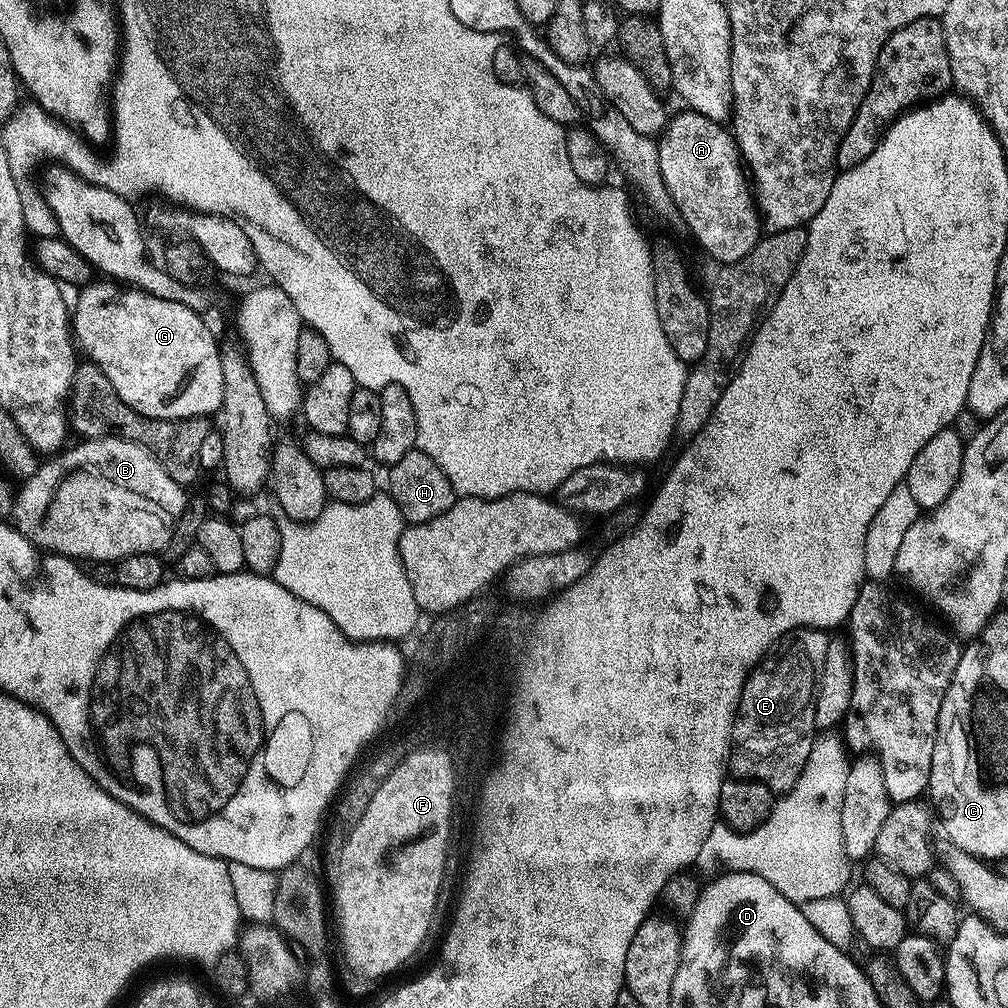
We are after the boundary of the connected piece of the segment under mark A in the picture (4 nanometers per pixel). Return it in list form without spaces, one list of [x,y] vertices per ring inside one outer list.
[[[684,110],[681,116],[674,115],[667,121],[658,140],[660,169],[666,182],[666,190],[672,199],[672,207],[684,219],[692,236],[717,260],[717,265],[738,262],[762,235],[762,217],[757,209],[749,177],[742,167],[740,149],[729,129],[723,123],[706,118],[691,110]]]

